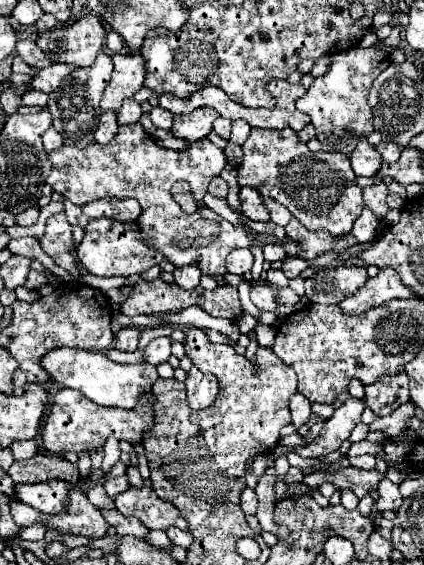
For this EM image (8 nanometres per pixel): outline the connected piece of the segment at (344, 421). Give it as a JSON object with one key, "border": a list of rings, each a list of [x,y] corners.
{"border":[[[349,398],[347,404],[335,410],[335,414],[325,422],[323,432],[297,450],[303,458],[323,458],[329,452],[335,452],[345,438],[349,438],[351,430],[361,422],[361,414],[365,410],[365,402],[357,398]]]}

